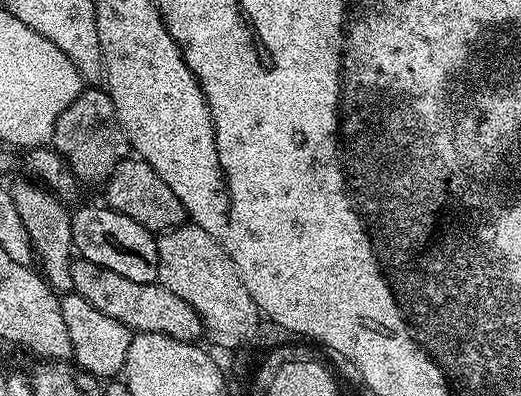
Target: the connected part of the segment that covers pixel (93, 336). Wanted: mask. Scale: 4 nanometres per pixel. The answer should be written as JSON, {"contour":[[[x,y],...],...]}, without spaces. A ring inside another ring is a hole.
{"contour":[[[75,292],[65,293],[60,300],[62,321],[66,324],[66,332],[70,334],[72,358],[75,365],[97,380],[112,380],[123,375],[126,364],[126,352],[130,352],[133,331],[116,318],[106,316],[106,312],[98,312],[90,300]]]}

